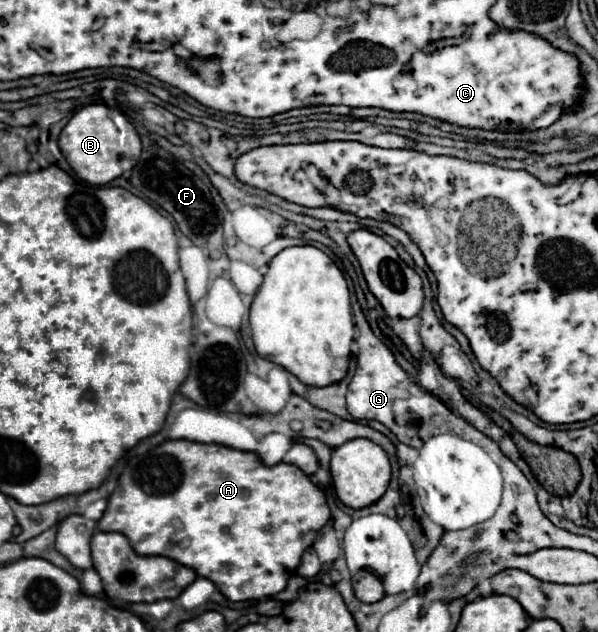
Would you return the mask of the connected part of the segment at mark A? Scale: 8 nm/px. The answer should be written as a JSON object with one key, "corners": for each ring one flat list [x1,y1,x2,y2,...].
{"corners":[[166,440,164,444,152,448,148,452,148,456,142,454,142,456,136,456,128,462,124,472,120,474,118,488,108,498,108,508,106,508,104,516,98,520,98,530,122,532,132,542,132,548,138,554,144,554,144,556,160,554,160,556,172,558,172,560,176,560,184,566,196,568,196,574,204,576,204,578,212,578,212,582,216,582,218,590,228,600,240,602,240,600,264,600,264,598,270,598,270,596,282,592,288,578,294,574,296,566,300,564,300,554,308,546,312,546,312,542,316,538,316,532,328,522,328,518,330,518,330,510,328,510,324,492,318,486,314,486,310,482,310,478,300,468,296,468,292,464,280,462,276,466,264,466,260,462,260,458,252,452,240,452,240,450,220,446,220,444,198,444,198,442,190,442,190,440]]}

